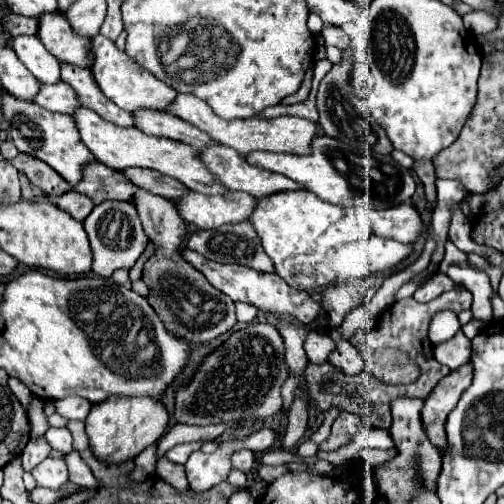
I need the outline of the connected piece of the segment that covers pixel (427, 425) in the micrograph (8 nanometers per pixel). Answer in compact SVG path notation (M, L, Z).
M470 362L462 368L448 374L448 378L442 378L438 386L432 390L432 394L424 400L422 408L422 426L428 434L428 440L440 450L440 456L444 454L446 446L446 434L444 434L444 422L448 414L458 404L462 392L472 384L472 366Z

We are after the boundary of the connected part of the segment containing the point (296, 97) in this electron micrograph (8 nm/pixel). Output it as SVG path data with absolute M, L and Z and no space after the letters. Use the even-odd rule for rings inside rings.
M312 68L306 72L306 78L304 78L304 82L302 82L302 88L300 88L296 94L292 94L292 96L288 96L288 98L284 98L282 102L284 102L284 104L294 104L294 102L302 102L304 98L308 98L310 82L312 82Z

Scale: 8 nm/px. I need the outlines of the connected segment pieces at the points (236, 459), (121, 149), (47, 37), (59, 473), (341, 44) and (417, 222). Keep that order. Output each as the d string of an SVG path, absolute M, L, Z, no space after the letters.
M250 450L234 452L234 456L232 456L232 466L234 468L238 468L242 472L248 472L252 468L252 464L254 464L254 454Z
M78 108L74 114L74 120L80 130L82 142L90 148L90 152L96 156L96 160L100 160L102 164L106 164L112 170L150 168L150 170L158 170L160 174L166 174L170 178L176 178L182 184L186 184L190 190L196 190L202 194L224 194L224 190L228 190L220 180L216 180L216 176L212 176L212 172L200 160L200 152L192 146L184 146L182 142L174 142L168 138L148 136L148 134L140 132L138 128L120 128L120 126L100 118L96 112L92 112L88 108Z
M44 14L40 18L38 38L46 46L46 50L64 64L84 66L92 64L90 56L90 38L80 38L64 18L64 14Z
M46 458L32 470L32 476L38 486L58 490L68 482L68 468L62 458Z
M324 26L322 30L322 38L326 44L332 44L336 46L338 50L346 52L350 48L350 38L344 34L342 28L336 28L336 26Z
M398 204L380 212L380 218L372 224L374 234L392 238L402 244L416 242L422 232L422 218L412 204Z

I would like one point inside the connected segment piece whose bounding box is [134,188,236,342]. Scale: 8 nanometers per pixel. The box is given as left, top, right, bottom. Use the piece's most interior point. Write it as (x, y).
(189, 306)

